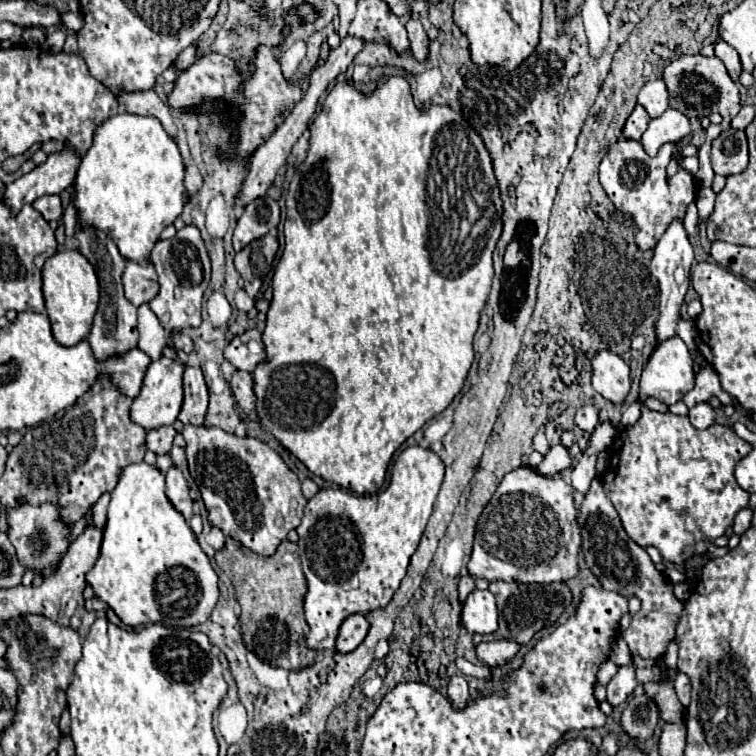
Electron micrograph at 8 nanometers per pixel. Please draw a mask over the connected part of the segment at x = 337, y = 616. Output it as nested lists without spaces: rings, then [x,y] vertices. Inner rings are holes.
[[[406,447],[392,469],[390,485],[374,495],[360,497],[344,489],[320,489],[306,505],[300,527],[300,561],[308,581],[304,613],[310,625],[308,647],[332,649],[342,621],[354,613],[386,607],[406,575],[434,499],[444,479],[444,463],[430,449]]]

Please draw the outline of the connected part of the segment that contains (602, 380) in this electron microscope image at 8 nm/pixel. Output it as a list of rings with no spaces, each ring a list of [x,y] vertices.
[[[604,349],[592,357],[592,387],[612,403],[624,403],[630,391],[630,367],[626,361]]]

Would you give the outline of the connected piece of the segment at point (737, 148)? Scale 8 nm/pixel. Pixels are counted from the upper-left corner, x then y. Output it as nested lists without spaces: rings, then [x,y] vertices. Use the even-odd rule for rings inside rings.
[[[724,129],[712,143],[712,169],[718,175],[742,173],[748,167],[748,143],[744,131]]]

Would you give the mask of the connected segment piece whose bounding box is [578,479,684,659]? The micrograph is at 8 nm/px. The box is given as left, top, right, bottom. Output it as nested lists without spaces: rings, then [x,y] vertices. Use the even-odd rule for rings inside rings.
[[[594,479],[590,491],[584,495],[584,501],[578,509],[578,525],[582,533],[582,555],[586,559],[586,567],[594,573],[600,585],[624,597],[638,597],[642,603],[640,611],[632,617],[630,627],[622,635],[632,655],[638,655],[642,659],[658,659],[658,649],[666,649],[668,643],[674,639],[684,603],[676,599],[672,583],[664,577],[664,573],[654,567],[646,549],[636,545],[626,535],[614,505],[602,489],[600,479]]]

